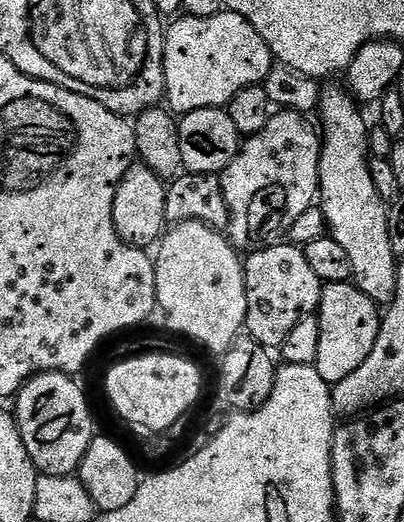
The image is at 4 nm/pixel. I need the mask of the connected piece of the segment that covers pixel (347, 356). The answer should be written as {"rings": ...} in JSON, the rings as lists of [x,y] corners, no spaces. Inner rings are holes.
{"rings":[[[330,282],[320,291],[318,317],[322,337],[318,339],[316,371],[322,380],[335,384],[346,380],[370,356],[374,340],[378,340],[382,310],[352,282]]]}

